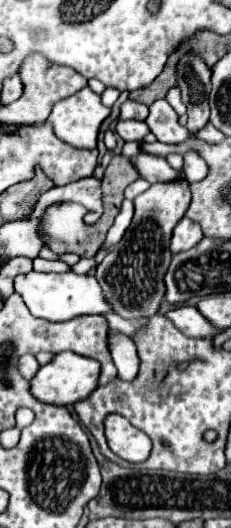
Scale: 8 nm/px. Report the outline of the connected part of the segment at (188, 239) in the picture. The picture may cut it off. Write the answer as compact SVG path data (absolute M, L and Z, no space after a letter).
M186 216L176 224L174 232L172 232L172 240L170 240L170 248L172 252L182 252L186 248L192 248L194 244L198 244L198 240L202 238L202 230L196 222L188 220Z

